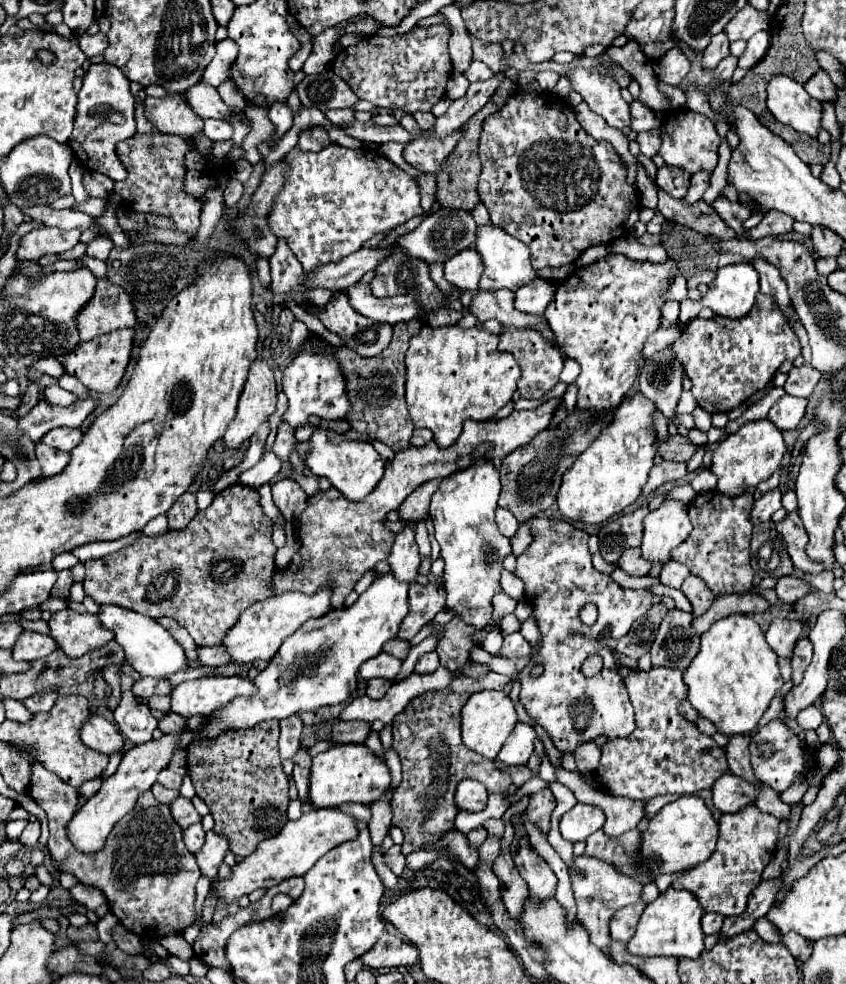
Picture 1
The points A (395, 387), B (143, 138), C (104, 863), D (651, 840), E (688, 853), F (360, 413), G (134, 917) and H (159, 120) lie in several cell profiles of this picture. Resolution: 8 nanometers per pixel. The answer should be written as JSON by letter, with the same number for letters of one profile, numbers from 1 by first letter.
{"A":1,"B":2,"C":3,"D":4,"E":4,"F":1,"G":3,"H":5}

